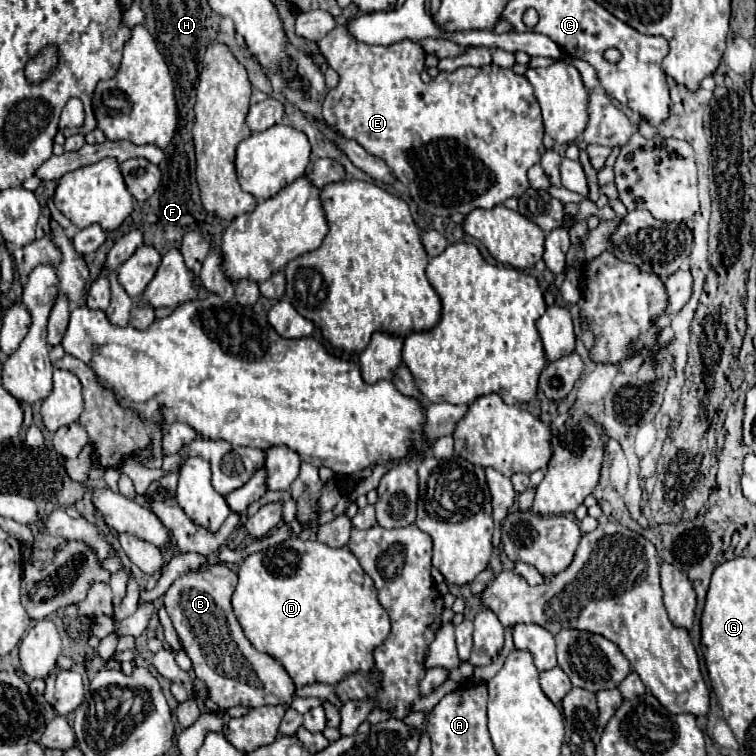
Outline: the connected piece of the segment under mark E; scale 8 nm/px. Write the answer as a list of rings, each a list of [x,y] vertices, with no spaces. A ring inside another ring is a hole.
[[[335,26],[327,36],[323,36],[321,40],[317,40],[317,48],[319,52],[325,56],[327,64],[339,74],[339,84],[337,88],[333,88],[331,92],[327,92],[325,100],[323,100],[323,112],[321,118],[331,124],[333,128],[337,128],[337,132],[341,132],[345,138],[353,138],[357,140],[369,154],[373,154],[375,158],[383,160],[391,174],[409,188],[409,194],[413,198],[413,202],[425,210],[431,212],[435,216],[453,216],[453,214],[469,214],[475,208],[493,208],[501,202],[505,202],[507,198],[519,198],[527,188],[527,170],[529,166],[537,164],[541,160],[541,150],[543,148],[543,122],[541,122],[541,110],[539,104],[535,100],[533,94],[533,86],[529,86],[529,80],[525,76],[515,74],[511,68],[501,68],[495,64],[489,66],[481,66],[481,68],[457,68],[455,72],[439,72],[437,78],[433,78],[429,84],[425,84],[419,76],[419,70],[415,68],[415,64],[423,64],[423,50],[419,48],[417,42],[411,40],[401,40],[389,46],[371,46],[365,42],[357,42],[353,36],[349,36],[349,32],[345,30],[345,26]],[[347,96],[353,100],[353,104],[347,108],[341,104],[341,98]]]

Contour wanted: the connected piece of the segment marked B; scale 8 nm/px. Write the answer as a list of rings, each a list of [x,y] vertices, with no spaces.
[[[223,562],[187,570],[165,592],[165,608],[193,662],[195,676],[209,688],[209,696],[221,708],[231,706],[289,706],[295,700],[295,684],[285,668],[251,646],[231,608],[237,574]]]

